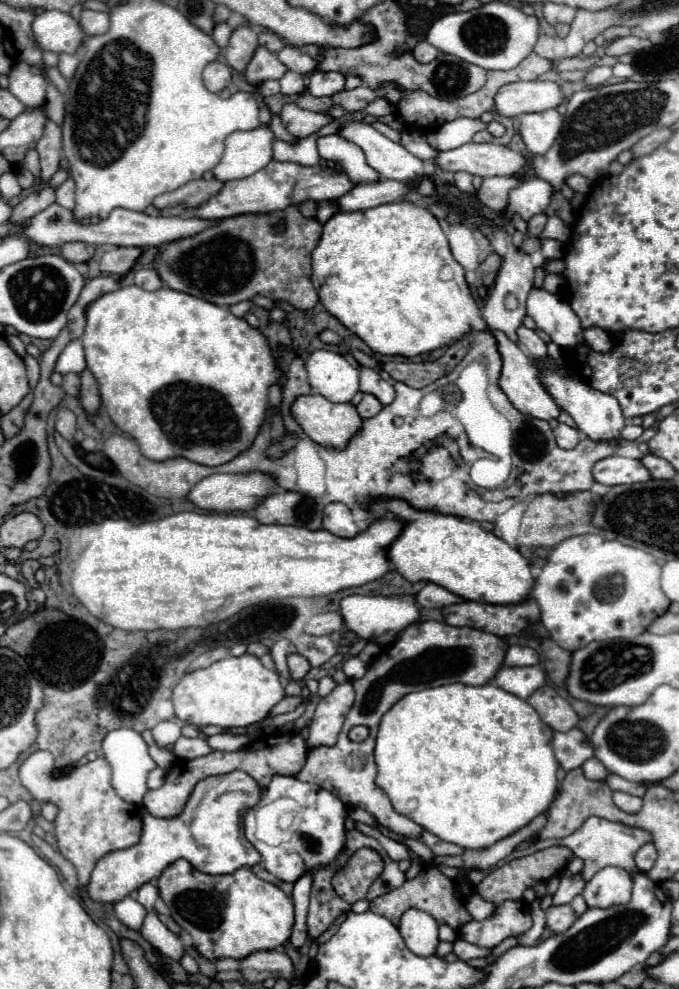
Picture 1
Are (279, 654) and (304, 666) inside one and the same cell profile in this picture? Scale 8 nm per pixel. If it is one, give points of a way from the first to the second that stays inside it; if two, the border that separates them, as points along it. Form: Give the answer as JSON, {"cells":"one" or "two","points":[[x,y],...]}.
{"cells":"two","points":[[291,652],[287,656],[287,666],[289,667],[291,679]]}

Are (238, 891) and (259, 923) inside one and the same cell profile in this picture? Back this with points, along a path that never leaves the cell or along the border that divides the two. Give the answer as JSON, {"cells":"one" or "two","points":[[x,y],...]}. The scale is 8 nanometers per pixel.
{"cells":"one","points":[[250,905]]}

